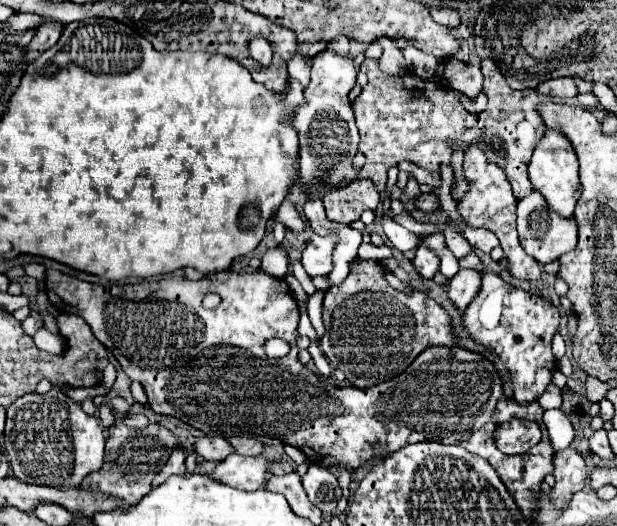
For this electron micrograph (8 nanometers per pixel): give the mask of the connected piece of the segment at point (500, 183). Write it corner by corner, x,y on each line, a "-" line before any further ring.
470,145
466,149
466,157
464,157
464,175
470,181
470,191
458,203
458,211
462,213
462,217
472,227
486,227
488,231
496,233
504,253
510,259
510,273
516,279
522,279
522,281
538,279
540,273
542,273
542,267
532,257
528,257
524,253
524,249
520,247
520,243
518,243
518,233
516,233
516,197
512,195
512,189
510,189
510,183
508,183
504,171
496,163
488,161
486,155
476,145

